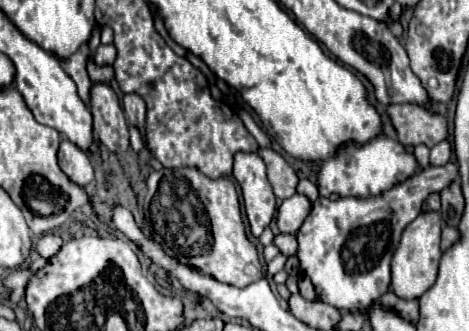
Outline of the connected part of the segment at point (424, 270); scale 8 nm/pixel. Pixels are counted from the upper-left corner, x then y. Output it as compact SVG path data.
M422 212L402 234L400 246L392 258L392 292L402 300L416 300L432 288L438 276L440 260L440 216L436 212Z

